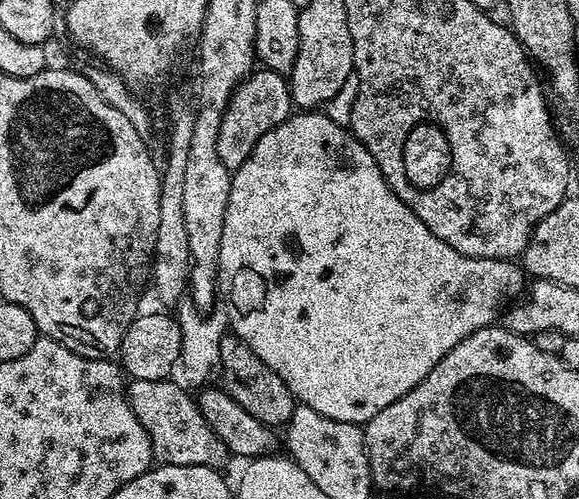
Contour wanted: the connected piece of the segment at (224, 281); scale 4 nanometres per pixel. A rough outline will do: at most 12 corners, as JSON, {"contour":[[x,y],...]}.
{"contour":[[305,109],[232,176],[232,334],[358,425],[523,271]]}

